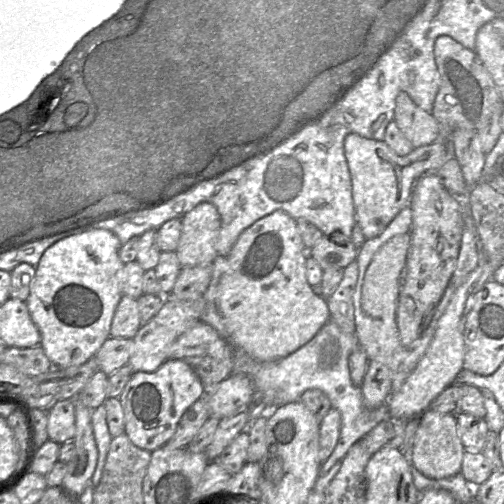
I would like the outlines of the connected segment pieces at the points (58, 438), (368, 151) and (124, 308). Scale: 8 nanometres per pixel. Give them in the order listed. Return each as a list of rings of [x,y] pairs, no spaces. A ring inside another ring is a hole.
[[[64,399],[49,409],[47,432],[49,439],[58,444],[73,441],[75,436],[75,400]]]
[[[350,133],[344,140],[344,151],[351,175],[356,222],[366,239],[379,236],[405,207],[409,206],[416,181],[426,173],[437,172],[449,157],[445,142],[413,148],[405,155],[394,153],[384,140],[373,140]]]
[[[123,295],[112,320],[110,336],[119,339],[133,339],[141,325],[137,299]]]

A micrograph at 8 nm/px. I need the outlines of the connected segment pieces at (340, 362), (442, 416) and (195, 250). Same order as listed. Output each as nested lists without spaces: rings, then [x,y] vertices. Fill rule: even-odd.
[[[329,319],[308,343],[277,361],[260,362],[252,359],[242,350],[234,350],[233,372],[244,373],[251,378],[256,392],[260,394],[266,406],[266,410],[274,410],[288,403],[299,401],[305,391],[319,389],[328,396],[331,406],[339,411],[341,415],[340,437],[333,453],[321,464],[319,477],[313,489],[316,492],[323,491],[335,478],[349,449],[389,417],[386,404],[376,409],[368,409],[363,403],[361,387],[352,382],[348,360],[351,353],[358,347],[360,346],[356,334],[342,331],[332,319]],[[326,344],[337,344],[338,356],[331,367],[322,368],[319,359]]]
[[[428,408],[419,418],[412,448],[412,464],[427,478],[439,480],[461,472],[465,447],[458,434],[455,414],[440,413]]]
[[[202,202],[182,218],[182,232],[175,250],[181,267],[211,266],[217,256],[216,241],[221,217],[216,207]]]

